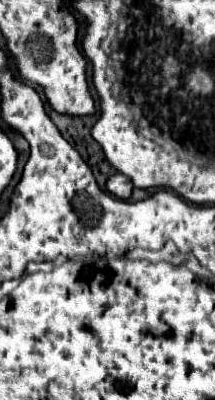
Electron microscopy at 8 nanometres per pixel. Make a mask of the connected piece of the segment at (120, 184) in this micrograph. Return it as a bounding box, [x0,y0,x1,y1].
[106,174,132,200]

